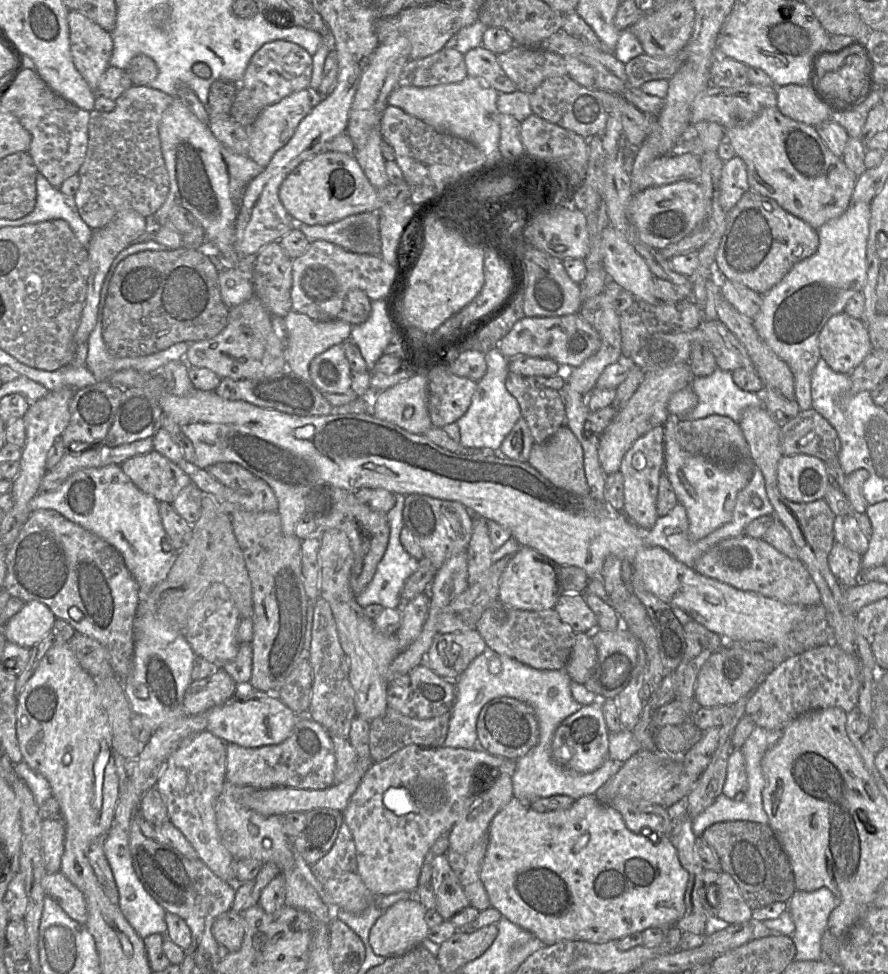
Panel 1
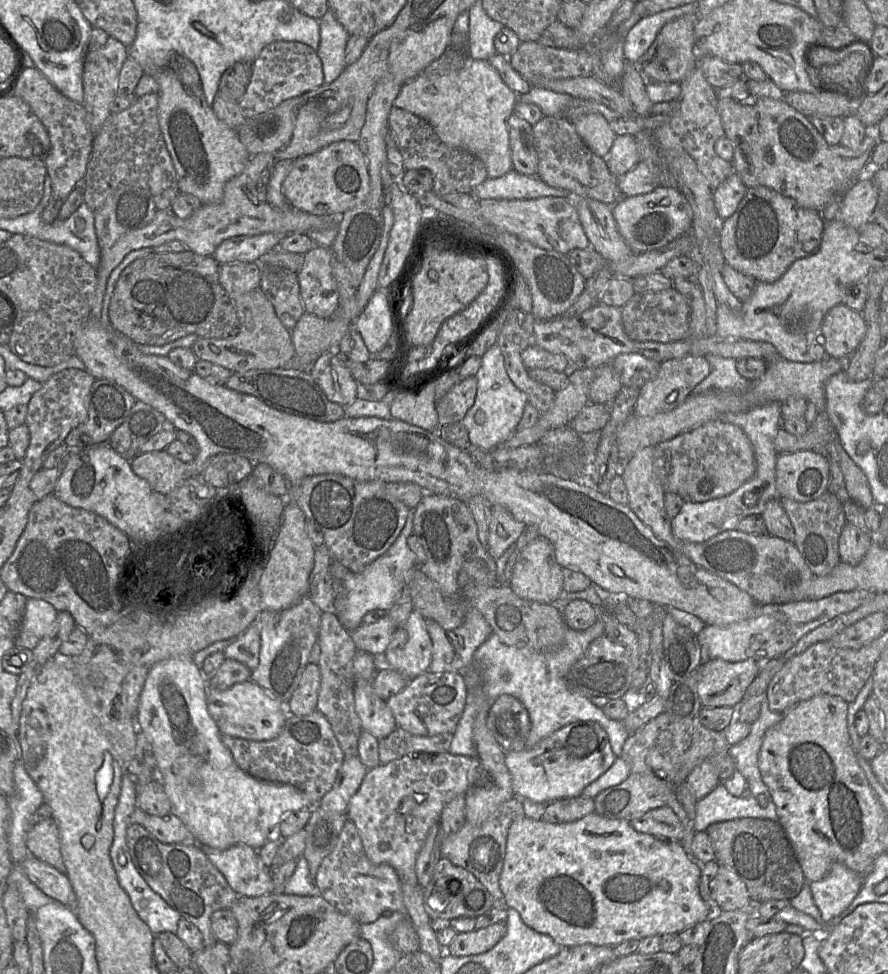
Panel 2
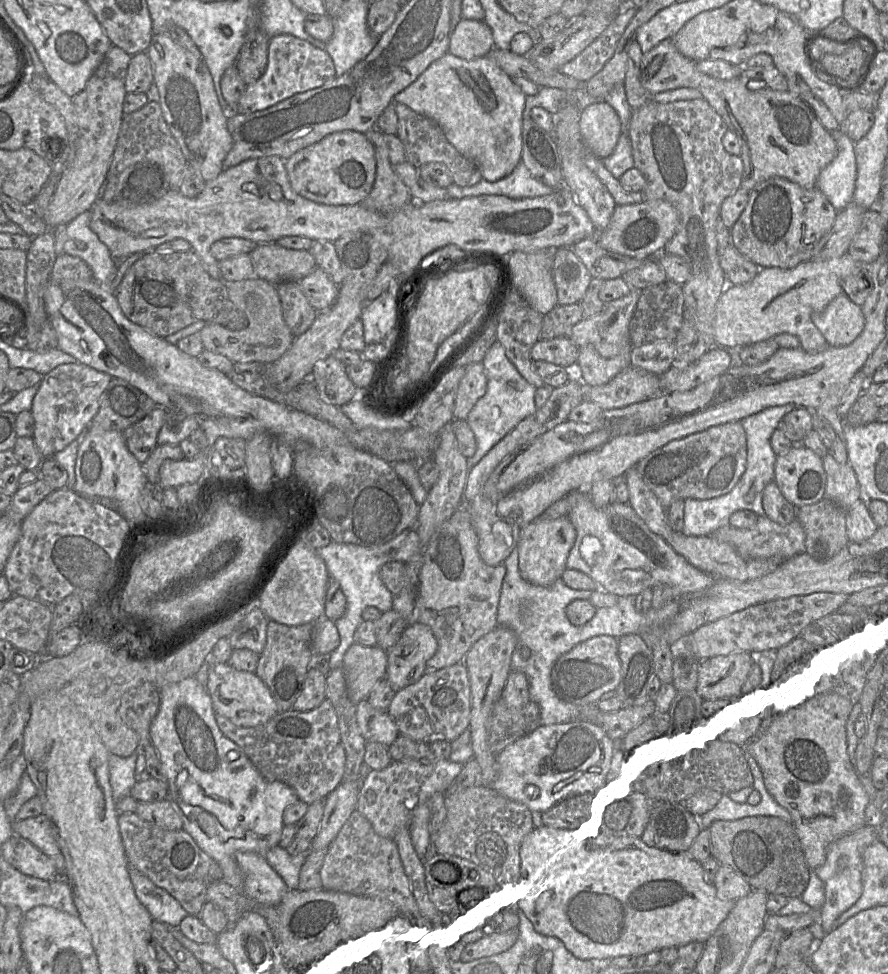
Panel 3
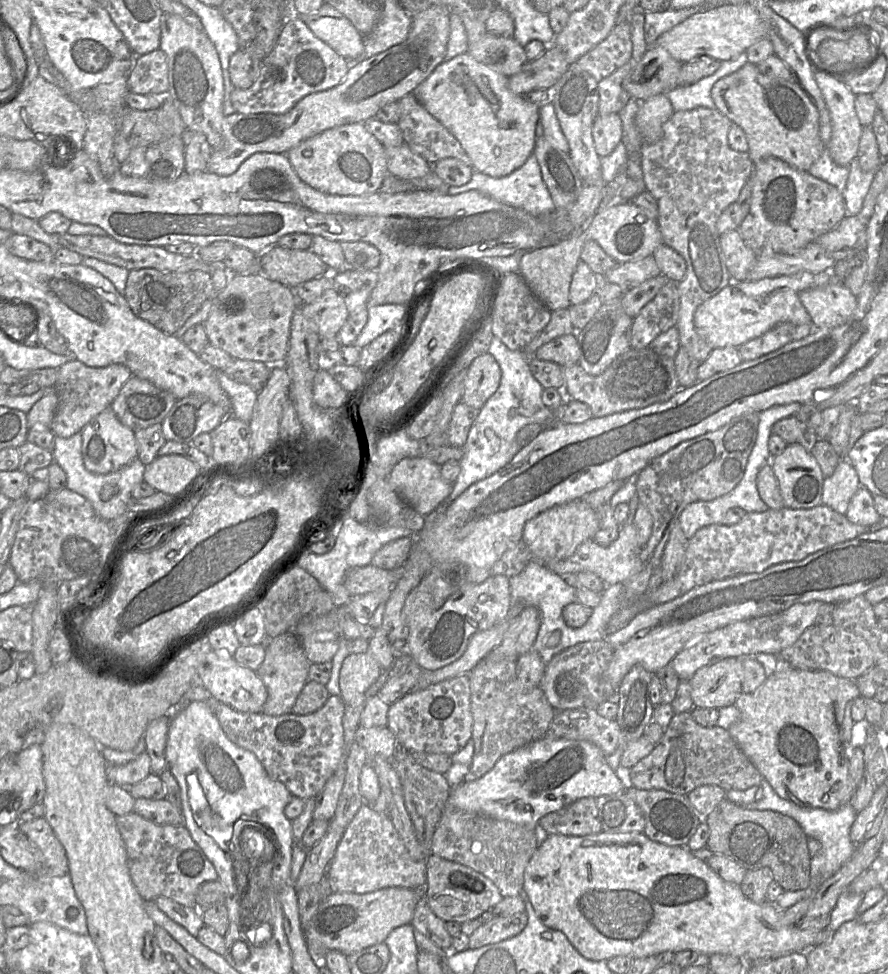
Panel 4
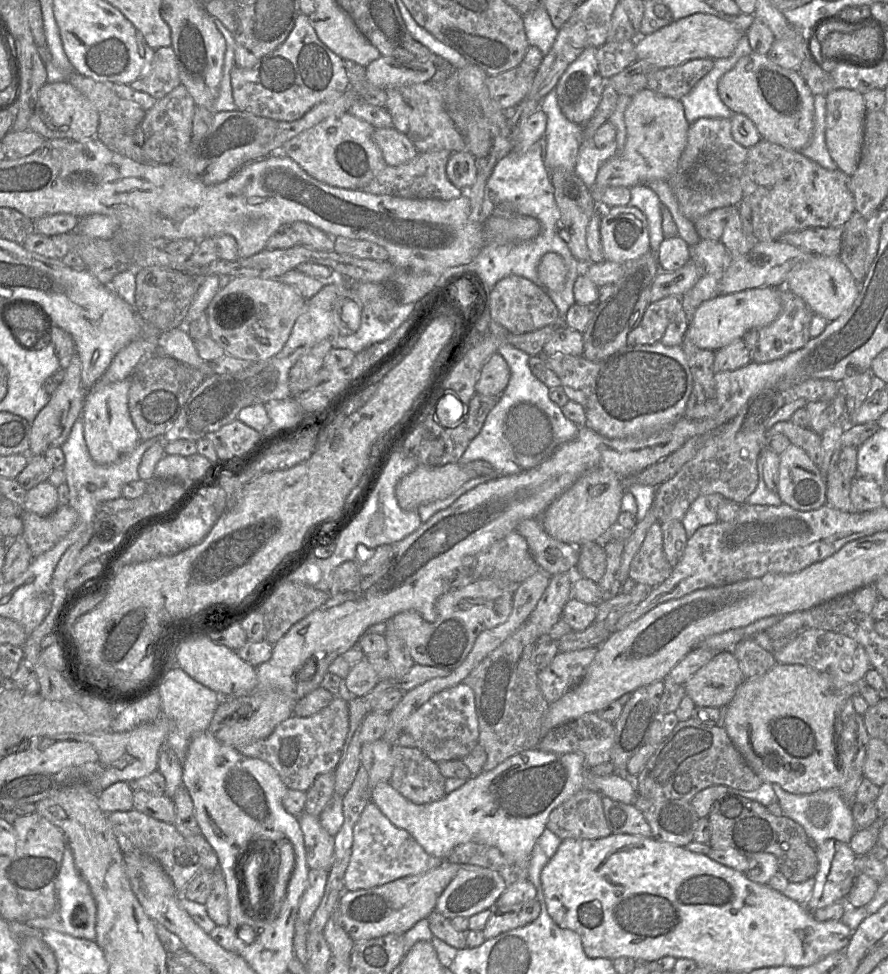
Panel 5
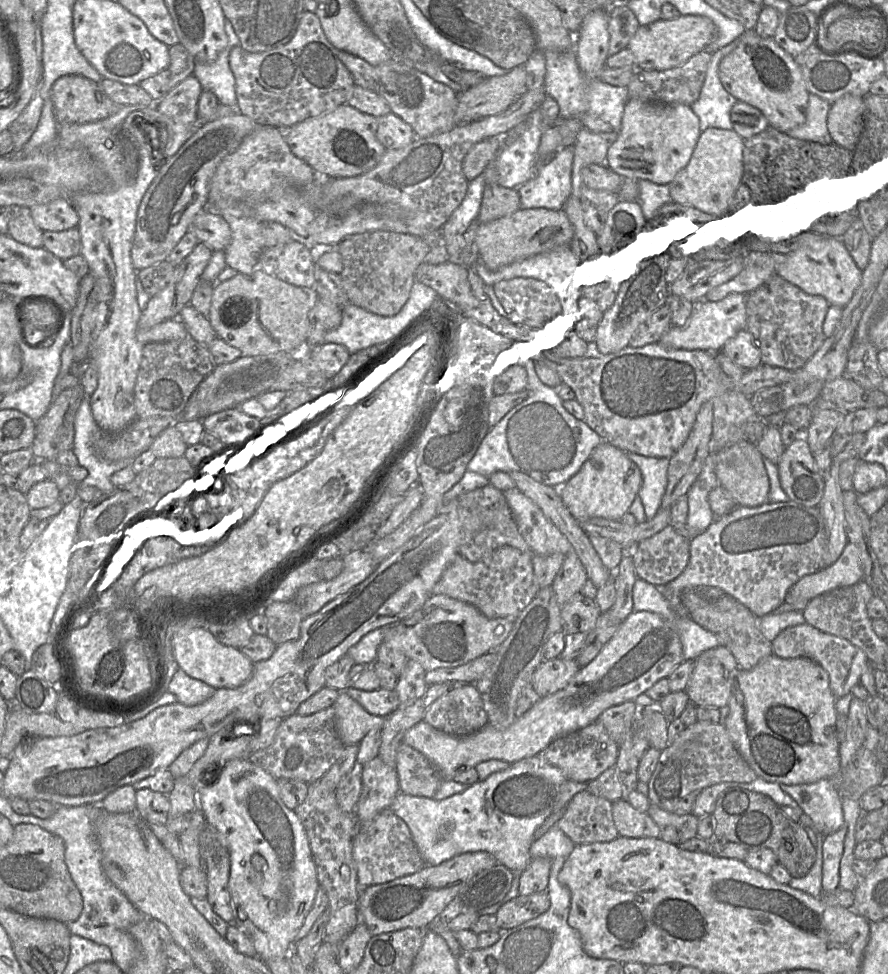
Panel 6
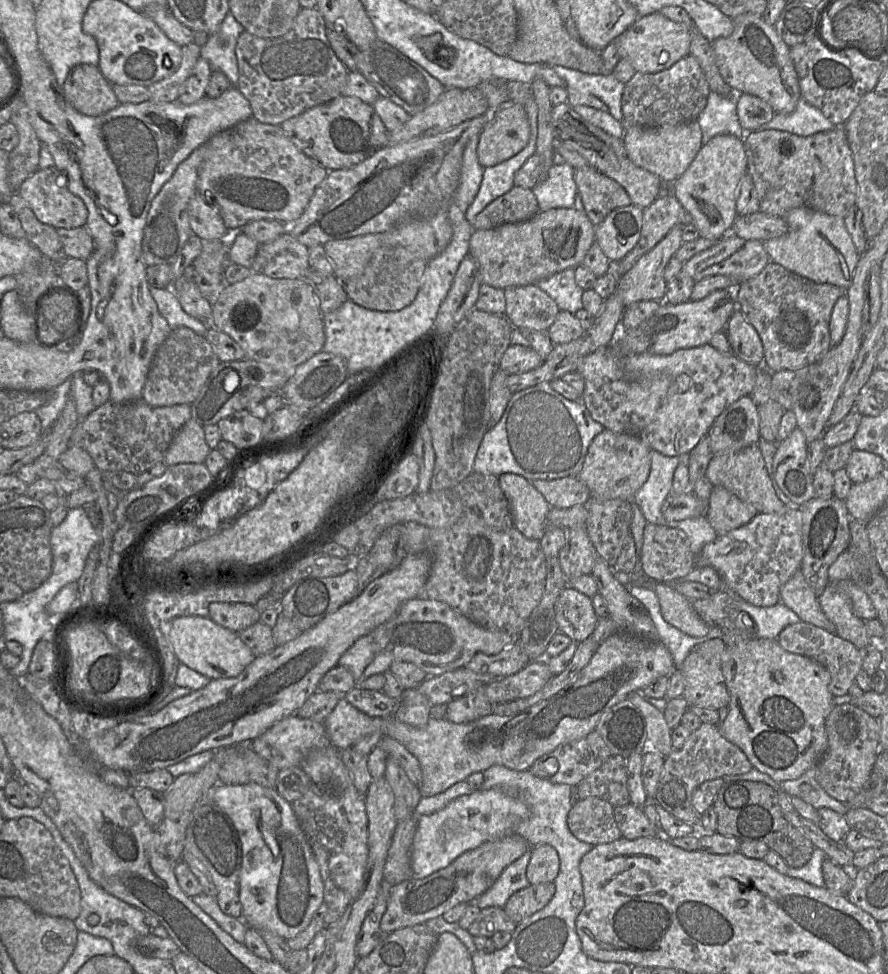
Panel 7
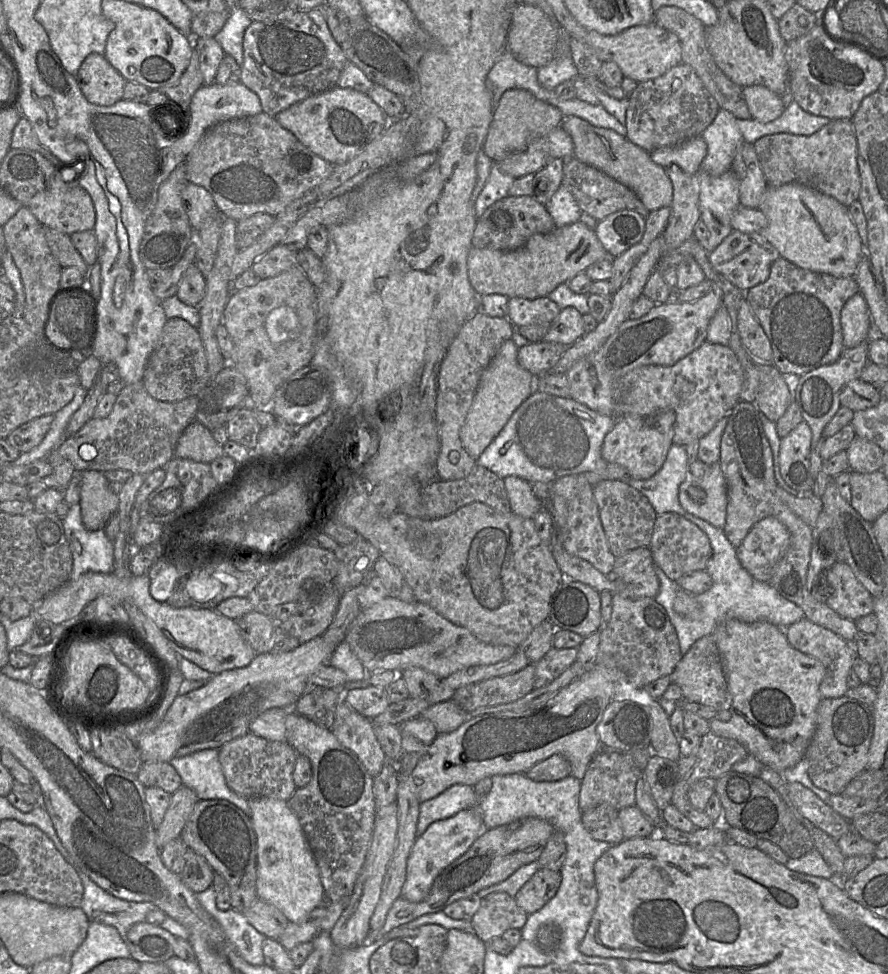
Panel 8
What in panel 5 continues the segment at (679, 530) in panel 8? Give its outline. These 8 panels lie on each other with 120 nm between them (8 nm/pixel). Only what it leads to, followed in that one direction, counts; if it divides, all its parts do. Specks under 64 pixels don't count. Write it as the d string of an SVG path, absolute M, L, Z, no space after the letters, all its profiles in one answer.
M655 522L648 530L646 537L633 557L629 578L651 588L661 584L672 573L672 566L663 551L663 532L661 524Z

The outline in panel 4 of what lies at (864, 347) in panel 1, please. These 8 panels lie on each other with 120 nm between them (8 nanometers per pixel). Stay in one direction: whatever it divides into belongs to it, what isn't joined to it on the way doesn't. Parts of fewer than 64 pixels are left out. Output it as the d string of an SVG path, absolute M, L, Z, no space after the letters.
M837 280L804 290L799 298L816 329L828 329L845 323L858 304L857 296Z

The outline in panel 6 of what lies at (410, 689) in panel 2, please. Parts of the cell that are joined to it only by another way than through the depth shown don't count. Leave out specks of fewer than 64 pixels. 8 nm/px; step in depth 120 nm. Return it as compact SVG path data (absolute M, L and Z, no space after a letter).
M472 683L452 684L450 689L436 699L426 710L423 721L435 729L455 737L470 735L488 724L488 716L478 689Z

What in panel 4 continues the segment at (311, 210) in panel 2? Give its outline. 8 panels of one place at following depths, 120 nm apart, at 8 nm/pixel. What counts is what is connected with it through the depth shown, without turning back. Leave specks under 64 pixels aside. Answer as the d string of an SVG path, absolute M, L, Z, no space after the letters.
M350 123L305 139L287 153L297 176L310 187L331 195L362 196L379 190L388 173L385 148L364 127Z

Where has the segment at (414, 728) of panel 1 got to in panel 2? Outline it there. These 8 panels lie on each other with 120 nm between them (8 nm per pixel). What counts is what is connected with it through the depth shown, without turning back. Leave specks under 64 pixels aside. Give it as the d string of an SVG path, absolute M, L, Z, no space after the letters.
M397 727L387 737L379 740L379 760L381 764L387 764L405 755L449 752L452 739L452 733L418 736Z

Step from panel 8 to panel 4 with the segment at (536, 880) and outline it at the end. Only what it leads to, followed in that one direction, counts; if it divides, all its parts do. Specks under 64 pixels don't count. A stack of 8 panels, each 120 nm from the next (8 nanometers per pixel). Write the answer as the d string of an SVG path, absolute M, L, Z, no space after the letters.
M520 912L507 916L490 915L469 935L469 949L499 943L519 934L526 926L528 916Z

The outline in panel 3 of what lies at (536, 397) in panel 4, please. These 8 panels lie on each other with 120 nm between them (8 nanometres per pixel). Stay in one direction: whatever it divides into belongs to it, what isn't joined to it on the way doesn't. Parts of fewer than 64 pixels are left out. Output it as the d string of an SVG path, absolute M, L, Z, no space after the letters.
M499 341L493 343L481 362L487 377L487 389L465 420L476 440L474 455L467 458L468 471L520 421L537 410L534 401L537 388L518 372L514 364L507 358L504 347Z

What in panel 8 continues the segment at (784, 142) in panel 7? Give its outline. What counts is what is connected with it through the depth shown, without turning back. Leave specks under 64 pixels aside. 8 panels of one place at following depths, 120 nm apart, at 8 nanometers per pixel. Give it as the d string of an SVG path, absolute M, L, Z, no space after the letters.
M834 119L812 135L777 133L753 143L768 186L798 183L849 206L858 196L861 179L857 165L857 139L851 119Z

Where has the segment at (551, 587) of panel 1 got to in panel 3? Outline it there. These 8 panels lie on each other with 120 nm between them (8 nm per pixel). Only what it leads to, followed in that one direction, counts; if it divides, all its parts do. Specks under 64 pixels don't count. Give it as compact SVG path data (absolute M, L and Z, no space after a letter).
M567 517L533 521L521 532L517 546L521 576L538 586L549 586L561 579L562 573L566 570L568 554L575 540L576 530Z

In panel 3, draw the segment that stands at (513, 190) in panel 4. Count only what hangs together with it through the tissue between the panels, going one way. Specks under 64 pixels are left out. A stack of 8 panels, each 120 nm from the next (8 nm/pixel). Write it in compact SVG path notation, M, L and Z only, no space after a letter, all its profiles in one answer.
M522 162L516 166L510 175L496 182L482 179L474 186L461 187L451 184L446 189L450 199L479 195L503 195L511 199L525 199L547 196L555 191L555 189L534 178Z

